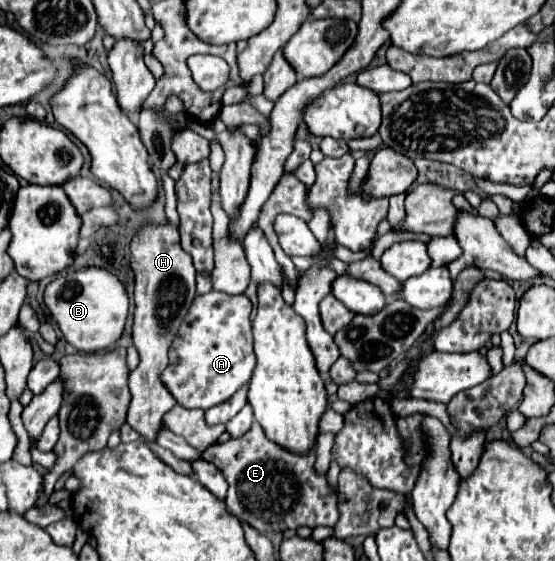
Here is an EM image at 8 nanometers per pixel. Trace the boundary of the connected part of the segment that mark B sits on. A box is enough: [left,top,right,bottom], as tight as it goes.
[44,266,128,352]

